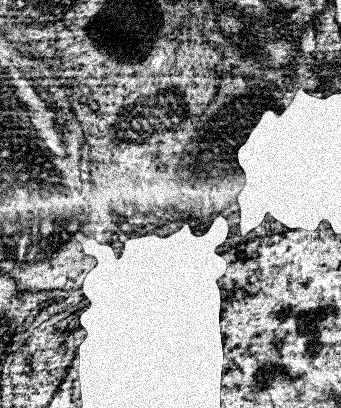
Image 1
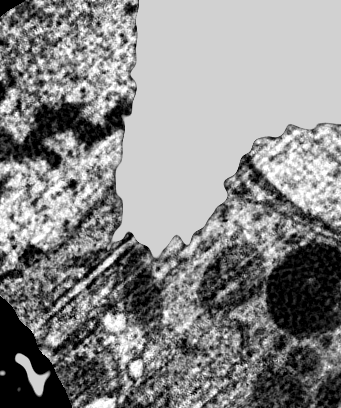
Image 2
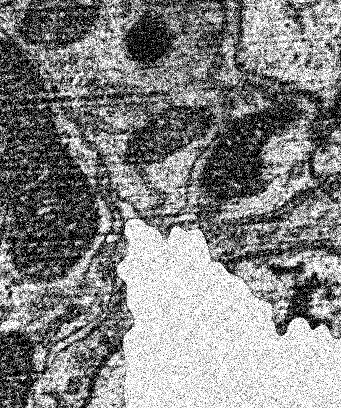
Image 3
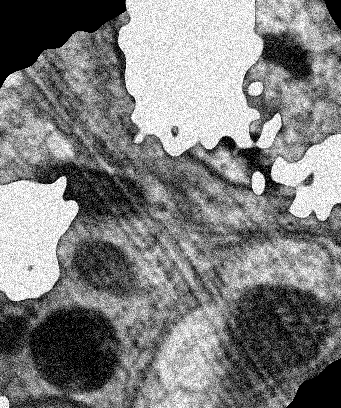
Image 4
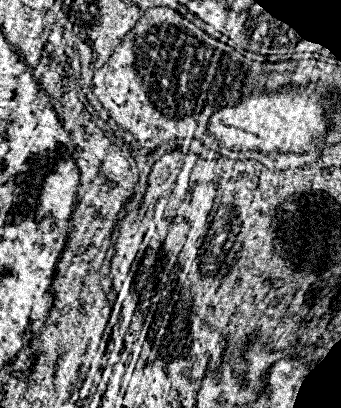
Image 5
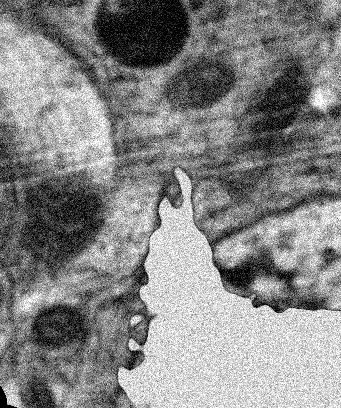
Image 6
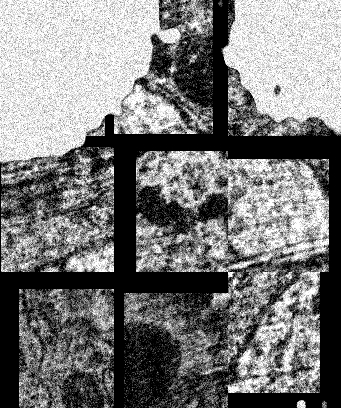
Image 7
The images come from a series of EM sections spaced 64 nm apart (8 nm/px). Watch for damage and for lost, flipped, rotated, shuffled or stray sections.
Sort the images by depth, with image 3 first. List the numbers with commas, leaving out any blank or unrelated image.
3, 1, 5, 4, 6, 2, 7

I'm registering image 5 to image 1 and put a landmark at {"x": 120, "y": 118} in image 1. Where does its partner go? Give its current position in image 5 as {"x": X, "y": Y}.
{"x": 233, "y": 197}

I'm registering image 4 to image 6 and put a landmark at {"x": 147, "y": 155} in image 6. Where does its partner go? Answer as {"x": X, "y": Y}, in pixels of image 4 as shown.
{"x": 187, "y": 273}

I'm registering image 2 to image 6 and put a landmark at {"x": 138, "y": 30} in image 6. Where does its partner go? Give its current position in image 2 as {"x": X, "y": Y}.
{"x": 318, "y": 282}

